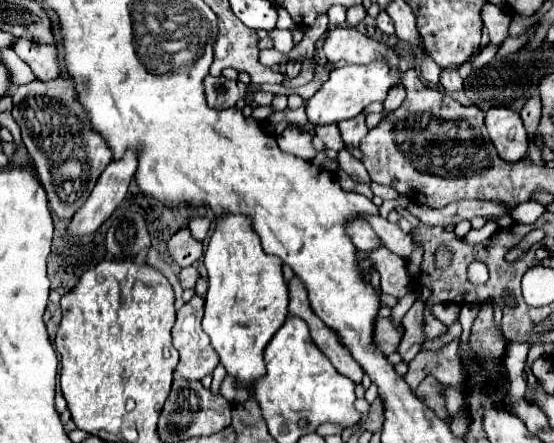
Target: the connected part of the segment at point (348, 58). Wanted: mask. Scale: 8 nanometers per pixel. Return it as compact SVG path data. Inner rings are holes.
M336 26L330 30L330 36L324 44L324 54L332 64L340 60L346 64L368 64L374 60L384 60L388 66L392 66L392 70L396 70L396 62L400 62L396 52L386 44L376 42L364 32L348 26Z

